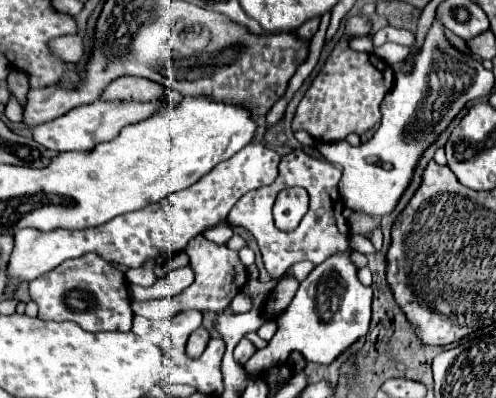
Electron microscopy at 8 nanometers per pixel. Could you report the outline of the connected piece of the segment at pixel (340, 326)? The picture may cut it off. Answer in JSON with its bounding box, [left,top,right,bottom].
[244,250,372,376]

